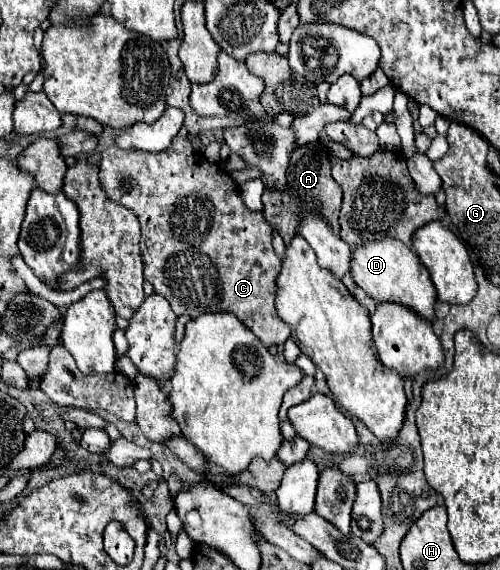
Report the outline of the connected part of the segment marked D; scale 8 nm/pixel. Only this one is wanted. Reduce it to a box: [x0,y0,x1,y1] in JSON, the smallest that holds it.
[352,238,438,322]

